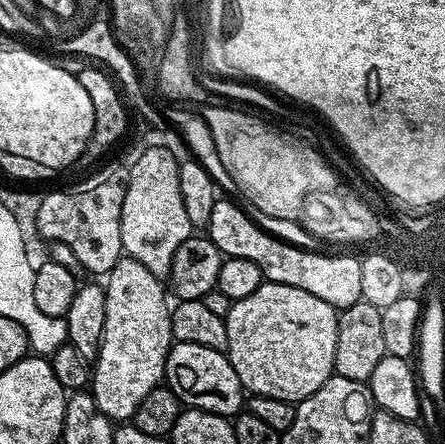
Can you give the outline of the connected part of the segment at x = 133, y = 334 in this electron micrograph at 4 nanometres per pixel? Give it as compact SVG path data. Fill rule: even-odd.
M128 256L119 259L104 279L103 285L105 327L101 348L97 351L95 365L91 370L91 393L97 407L114 423L121 424L132 419L139 404L143 404L147 392L162 385L165 361L174 343L171 302L162 279L147 272L143 264Z

